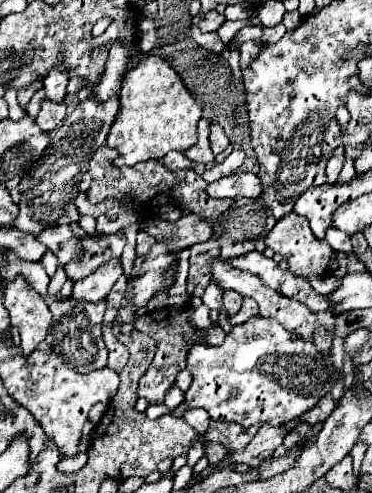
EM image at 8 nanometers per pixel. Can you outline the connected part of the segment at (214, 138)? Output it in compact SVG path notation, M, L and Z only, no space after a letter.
M212 123L212 125L210 125L210 145L212 145L212 151L214 151L216 155L222 153L222 151L230 145L228 137L224 135L224 129L222 129L218 123Z

